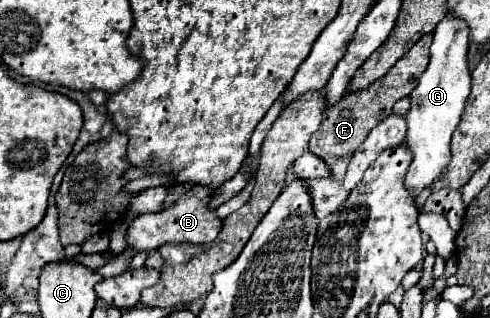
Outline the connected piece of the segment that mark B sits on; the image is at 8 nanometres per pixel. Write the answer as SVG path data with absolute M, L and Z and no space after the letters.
M193 186L187 194L183 194L171 208L163 212L153 212L153 214L141 214L137 216L125 236L125 250L131 250L131 256L137 254L151 254L157 252L163 244L173 242L173 244L193 244L201 246L207 242L213 242L215 236L219 234L221 220L215 216L215 212L207 210L207 204L211 200L211 190L205 190L203 186Z

